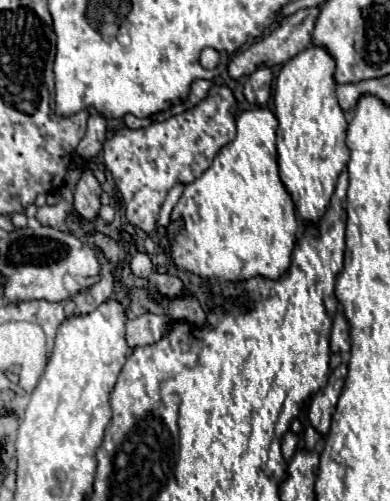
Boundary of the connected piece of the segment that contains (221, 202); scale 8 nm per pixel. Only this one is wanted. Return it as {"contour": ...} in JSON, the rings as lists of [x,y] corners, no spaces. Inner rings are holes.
{"contour":[[[266,107],[240,113],[236,119],[236,139],[222,147],[212,167],[202,177],[184,187],[184,193],[170,215],[172,223],[182,221],[182,227],[170,237],[170,261],[178,269],[190,271],[202,279],[216,277],[232,283],[242,283],[258,275],[276,281],[288,271],[296,245],[298,221],[294,203],[278,177],[277,127],[274,113]]]}

